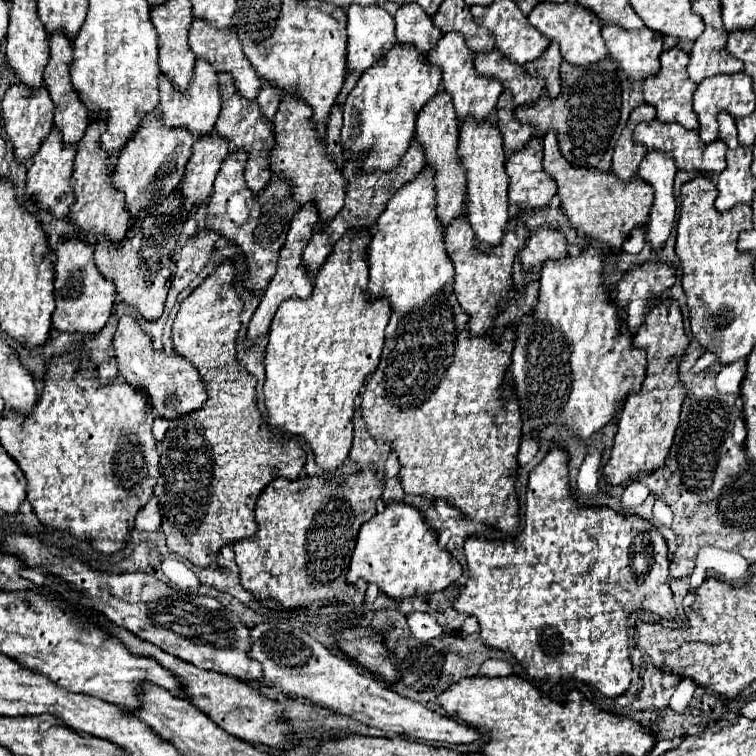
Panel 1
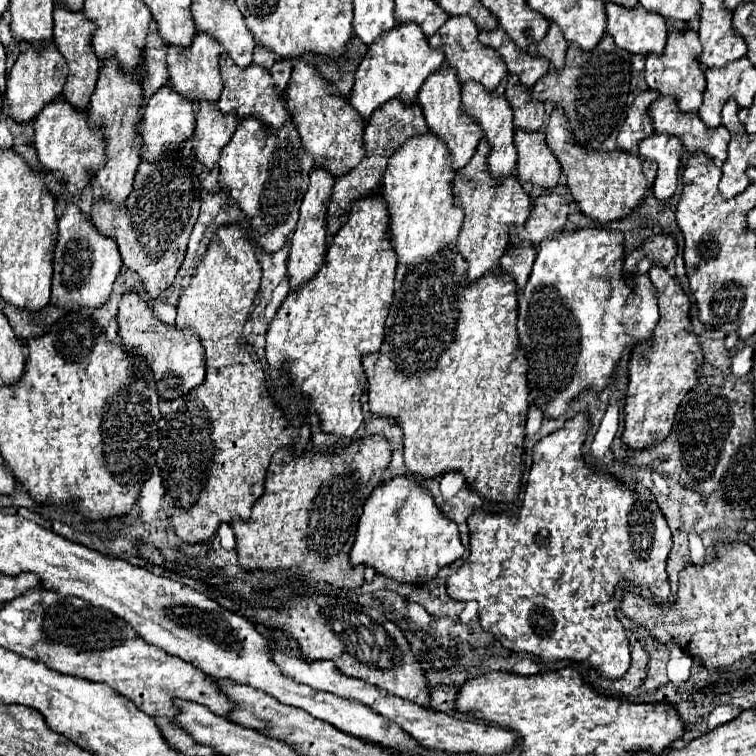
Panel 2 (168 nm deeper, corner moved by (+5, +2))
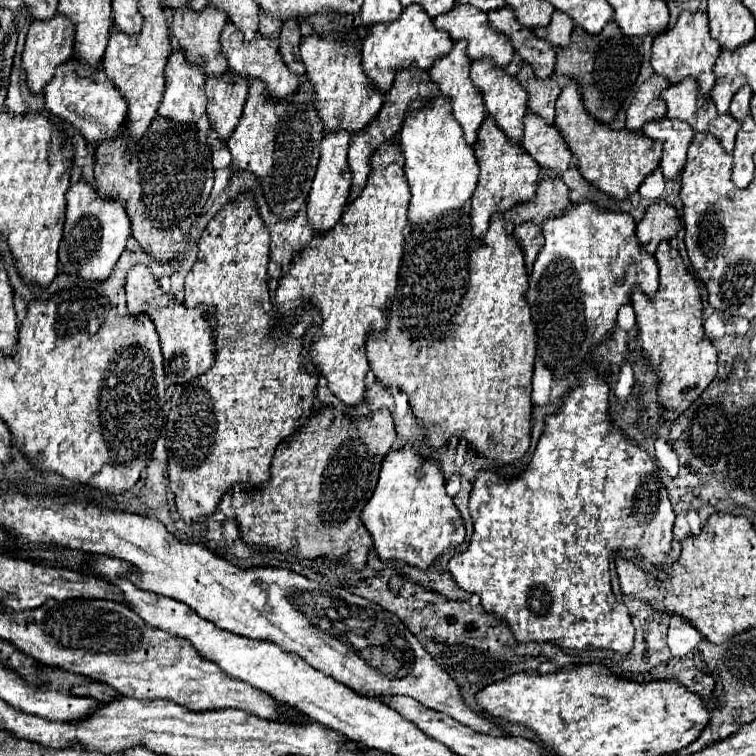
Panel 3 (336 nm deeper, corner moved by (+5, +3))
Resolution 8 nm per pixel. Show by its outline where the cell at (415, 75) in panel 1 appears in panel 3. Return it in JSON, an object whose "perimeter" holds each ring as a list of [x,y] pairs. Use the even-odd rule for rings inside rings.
{"perimeter":[[[409,5],[403,9],[401,17],[393,21],[393,25],[373,25],[373,29],[367,29],[367,35],[363,39],[363,69],[365,75],[375,81],[381,93],[389,91],[393,85],[393,77],[397,71],[407,69],[413,61],[421,69],[429,69],[437,57],[447,55],[453,49],[453,39],[441,31],[435,29],[433,19],[421,9],[421,5]]]}

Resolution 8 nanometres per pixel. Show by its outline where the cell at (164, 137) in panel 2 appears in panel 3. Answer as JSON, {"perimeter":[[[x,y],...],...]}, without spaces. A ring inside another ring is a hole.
{"perimeter":[[[175,49],[165,69],[165,93],[159,105],[159,115],[177,123],[195,123],[207,105],[205,73],[197,65],[185,61],[185,53]]]}

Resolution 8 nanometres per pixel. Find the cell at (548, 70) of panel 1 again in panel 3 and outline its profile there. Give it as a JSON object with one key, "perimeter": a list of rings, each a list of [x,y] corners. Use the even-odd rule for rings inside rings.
{"perimeter":[[[559,9],[553,13],[551,23],[547,25],[547,41],[551,41],[555,47],[569,45],[569,37],[573,31],[573,21],[567,17],[567,13],[561,13]]]}

